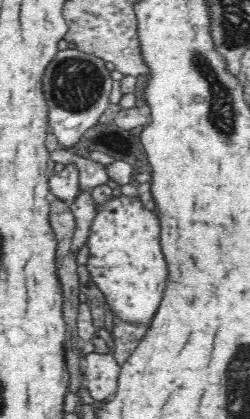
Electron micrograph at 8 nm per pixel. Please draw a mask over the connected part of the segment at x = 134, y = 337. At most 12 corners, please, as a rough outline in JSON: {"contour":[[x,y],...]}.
{"contour":[[113,318],[115,360],[121,367],[148,331]]}

